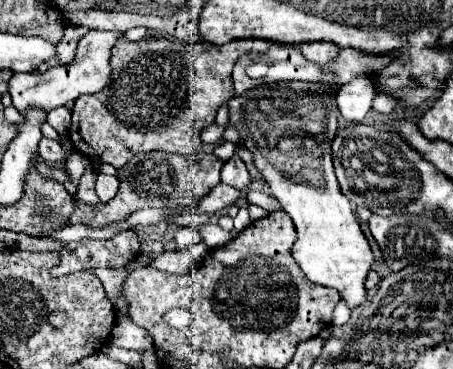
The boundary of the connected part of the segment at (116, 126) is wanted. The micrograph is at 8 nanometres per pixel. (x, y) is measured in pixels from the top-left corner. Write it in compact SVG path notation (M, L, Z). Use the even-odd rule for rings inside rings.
M127 38L119 40L121 46L113 50L111 56L111 82L97 94L85 94L77 98L73 106L73 124L79 126L77 132L85 142L83 154L95 154L95 144L101 148L101 154L109 148L109 158L115 168L123 168L133 156L151 150L163 150L179 156L191 156L201 146L201 130L215 120L215 112L221 102L231 98L233 84L231 72L239 56L245 52L265 52L271 48L265 40L233 40L225 46L195 44L167 38L145 38L141 42L129 42Z

